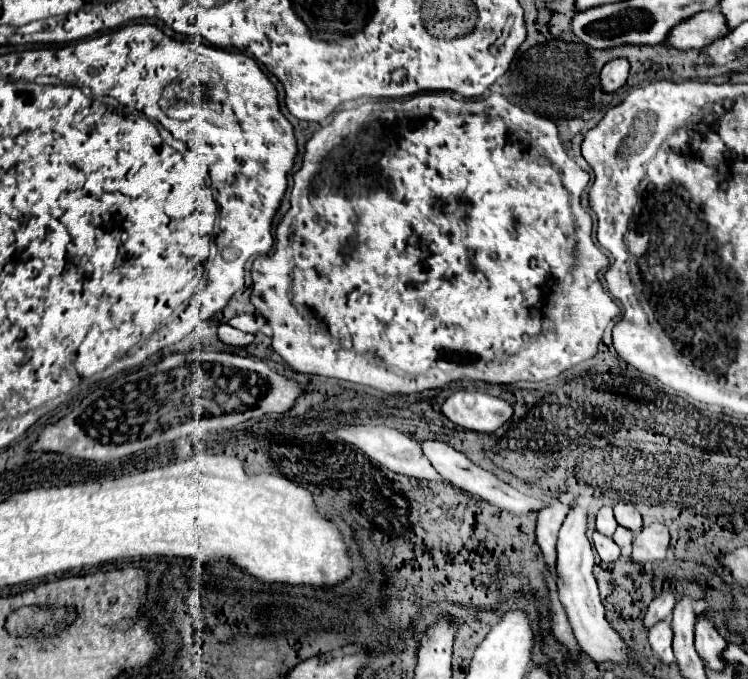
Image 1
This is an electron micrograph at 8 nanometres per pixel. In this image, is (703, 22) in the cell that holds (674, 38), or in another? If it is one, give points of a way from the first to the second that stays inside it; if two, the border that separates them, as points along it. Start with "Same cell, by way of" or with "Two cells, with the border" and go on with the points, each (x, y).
Same cell, by way of (688, 27)

